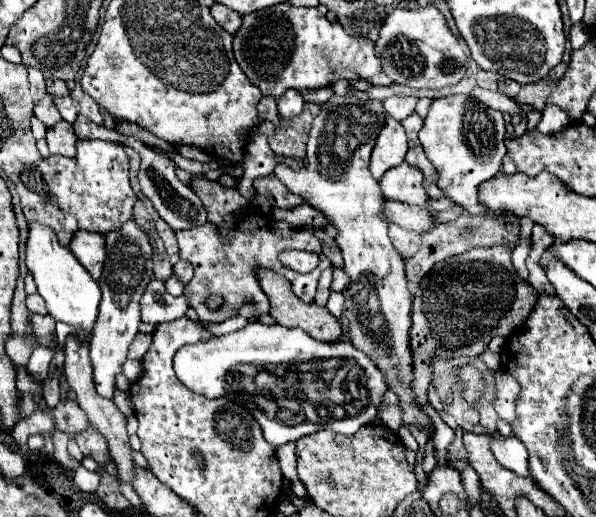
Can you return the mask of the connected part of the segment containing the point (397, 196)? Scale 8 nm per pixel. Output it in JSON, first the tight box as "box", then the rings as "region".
{"box":[381,162,427,204],"region":[[[407,162],[393,166],[381,178],[381,190],[385,198],[399,200],[405,204],[427,204],[427,192],[423,188],[423,172]]]}

